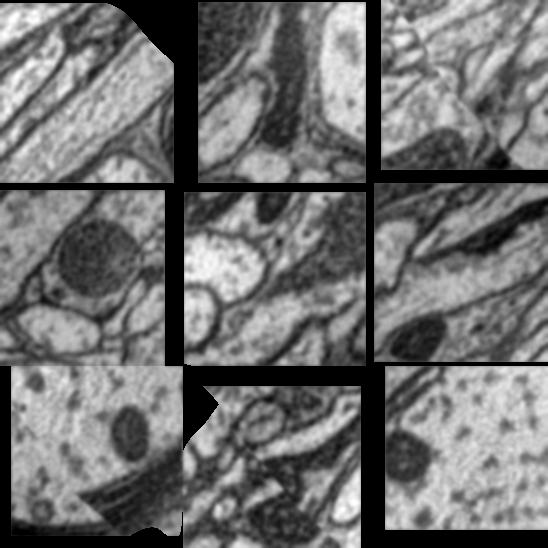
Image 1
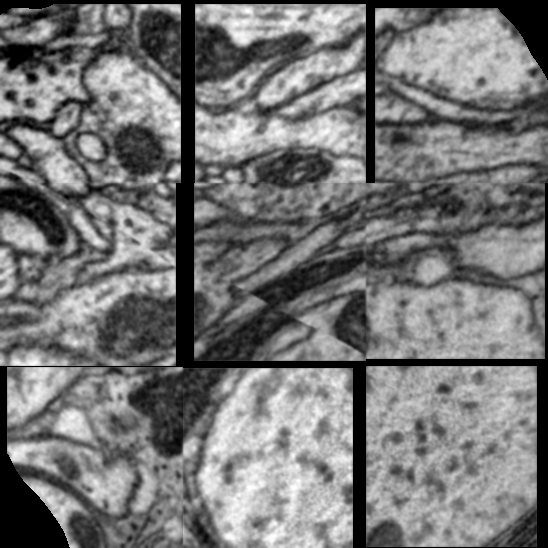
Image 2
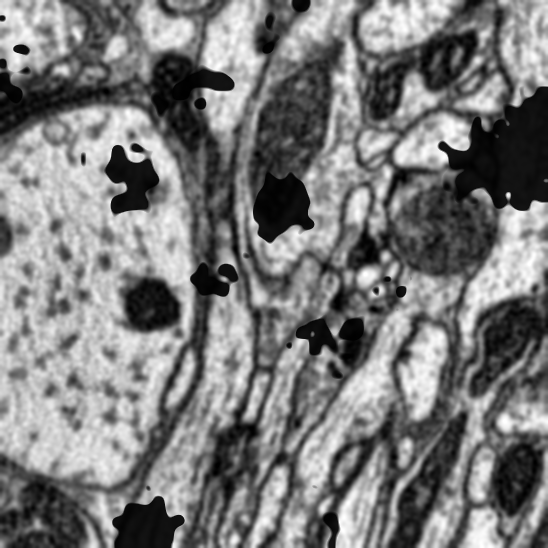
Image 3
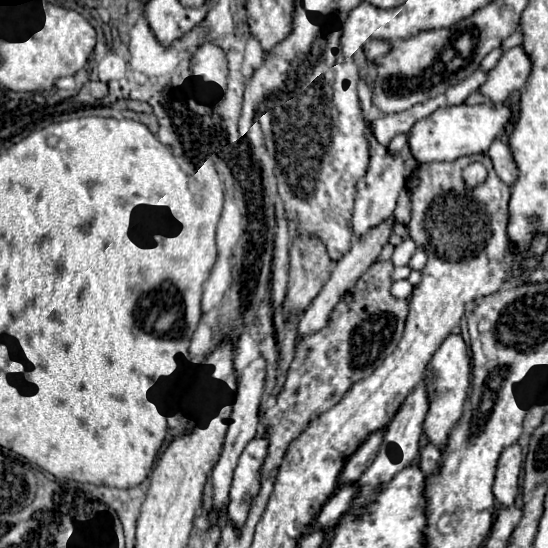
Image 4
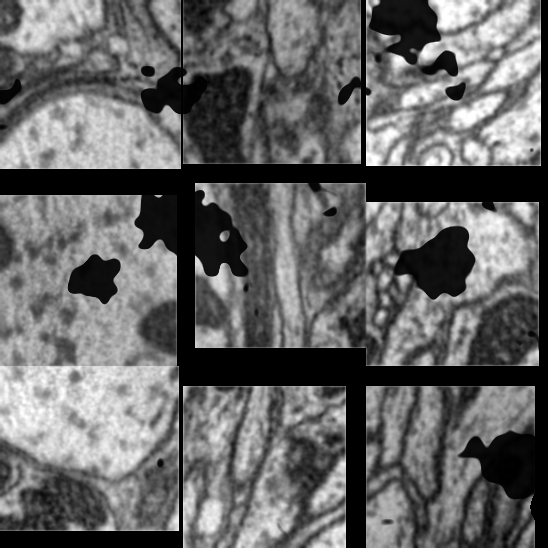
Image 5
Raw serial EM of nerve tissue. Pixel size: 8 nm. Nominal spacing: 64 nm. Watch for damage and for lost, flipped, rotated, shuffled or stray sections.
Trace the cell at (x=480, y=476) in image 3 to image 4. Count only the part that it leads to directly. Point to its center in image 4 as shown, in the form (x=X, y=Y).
(x=506, y=488)

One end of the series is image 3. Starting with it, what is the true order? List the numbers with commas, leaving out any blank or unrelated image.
3, 1, 4, 2, 5

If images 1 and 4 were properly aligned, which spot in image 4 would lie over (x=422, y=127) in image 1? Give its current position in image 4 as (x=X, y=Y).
(x=324, y=197)

